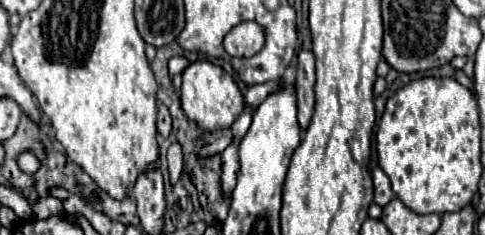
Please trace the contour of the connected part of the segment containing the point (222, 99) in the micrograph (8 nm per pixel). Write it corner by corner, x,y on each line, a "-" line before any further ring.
196,61
182,73
182,111
186,117
198,125
200,131
218,131
218,129
230,129
236,117
244,111
244,97
232,79
230,73
226,73
220,65
214,65
210,61

